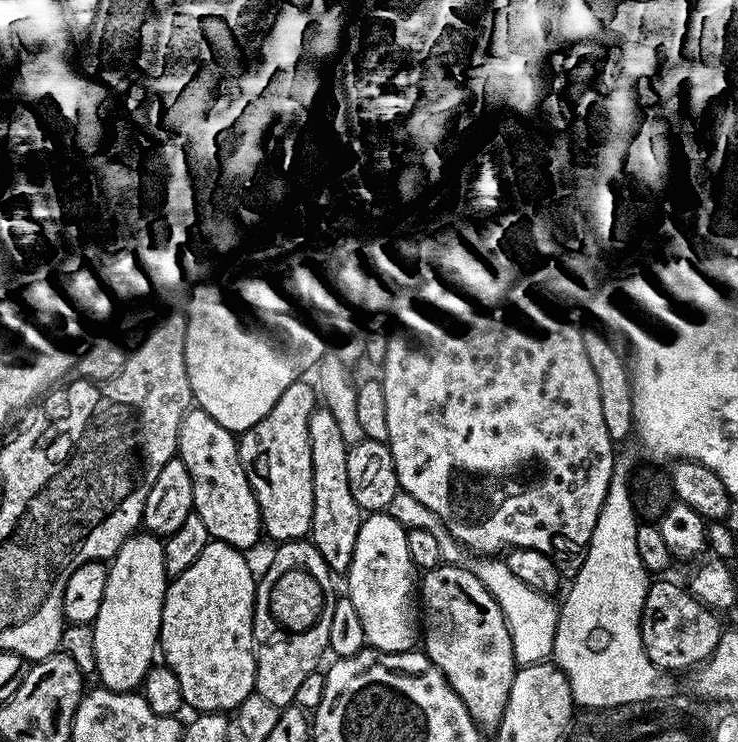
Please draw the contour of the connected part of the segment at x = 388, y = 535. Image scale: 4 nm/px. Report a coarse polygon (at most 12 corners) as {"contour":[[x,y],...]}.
{"contour":[[363,517],[346,594],[371,647],[410,652],[422,628],[408,528]]}

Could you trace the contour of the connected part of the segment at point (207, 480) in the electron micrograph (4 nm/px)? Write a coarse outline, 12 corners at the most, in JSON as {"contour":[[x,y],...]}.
{"contour":[[200,407],[184,416],[178,458],[194,514],[213,540],[262,540],[238,440]]}

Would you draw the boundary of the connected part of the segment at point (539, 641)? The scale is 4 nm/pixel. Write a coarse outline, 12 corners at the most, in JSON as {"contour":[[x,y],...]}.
{"contour":[[500,558],[471,565],[506,618],[517,665],[552,656],[557,601]]}

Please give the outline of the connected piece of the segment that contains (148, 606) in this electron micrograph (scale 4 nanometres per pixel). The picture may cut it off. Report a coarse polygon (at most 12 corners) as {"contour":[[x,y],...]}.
{"contour":[[143,530],[107,565],[95,675],[134,692],[158,656],[170,577]]}

